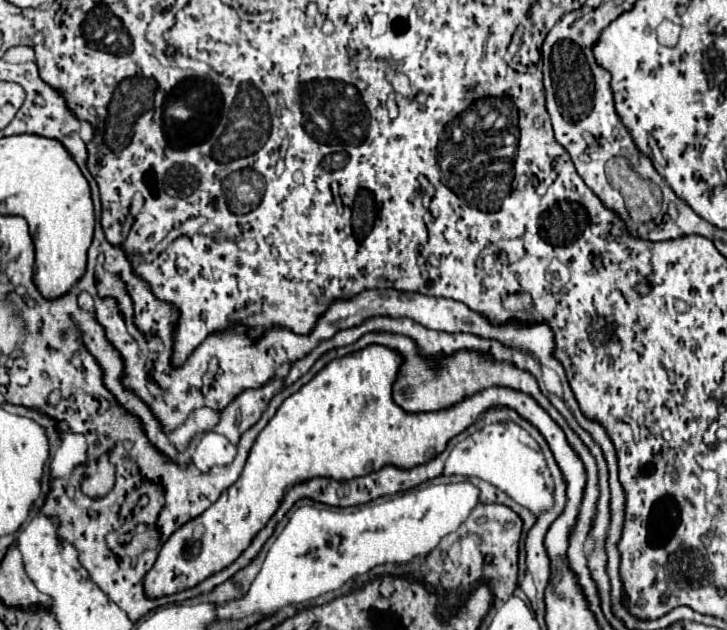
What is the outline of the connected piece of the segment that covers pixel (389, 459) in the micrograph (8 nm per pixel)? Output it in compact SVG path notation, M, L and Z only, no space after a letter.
M367 345L365 349L359 349L351 355L333 359L307 385L287 397L277 409L275 417L255 439L241 477L229 489L225 489L203 515L179 527L165 541L153 569L145 575L145 593L149 597L163 597L175 591L191 589L209 575L231 565L249 547L255 533L263 529L271 515L277 511L287 487L315 475L345 481L367 475L375 469L379 471L385 465L397 467L397 449L393 449L389 439L385 439L385 431L389 431L389 411L393 411L393 407L399 407L393 401L393 383L399 375L401 365L403 357L399 351L385 345Z

